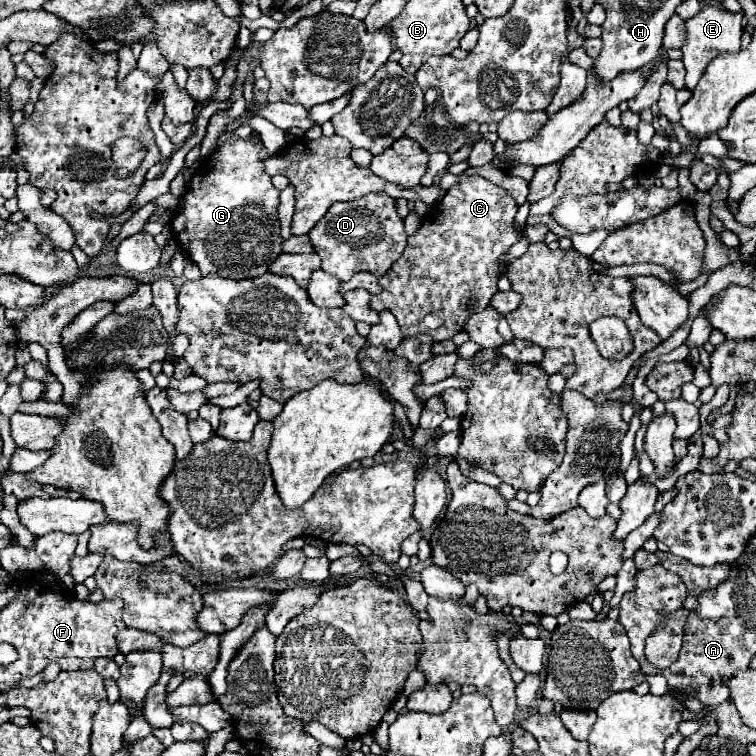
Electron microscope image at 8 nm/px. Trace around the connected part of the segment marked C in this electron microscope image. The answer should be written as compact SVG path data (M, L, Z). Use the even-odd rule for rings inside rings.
M462 176L460 182L452 186L446 192L446 196L428 210L430 214L426 214L420 230L416 232L416 238L414 240L408 238L408 246L404 248L402 256L380 278L384 290L378 296L372 296L372 308L374 310L378 308L382 312L380 312L380 322L374 324L368 334L368 342L372 346L384 346L388 350L394 350L400 344L400 328L404 336L429 334L434 341L451 339L456 332L460 332L466 320L470 318L470 314L484 310L492 294L498 290L496 280L498 274L502 272L498 264L498 256L506 252L514 242L520 240L520 230L516 228L514 222L516 210L518 206L514 198L504 188L480 176Z

